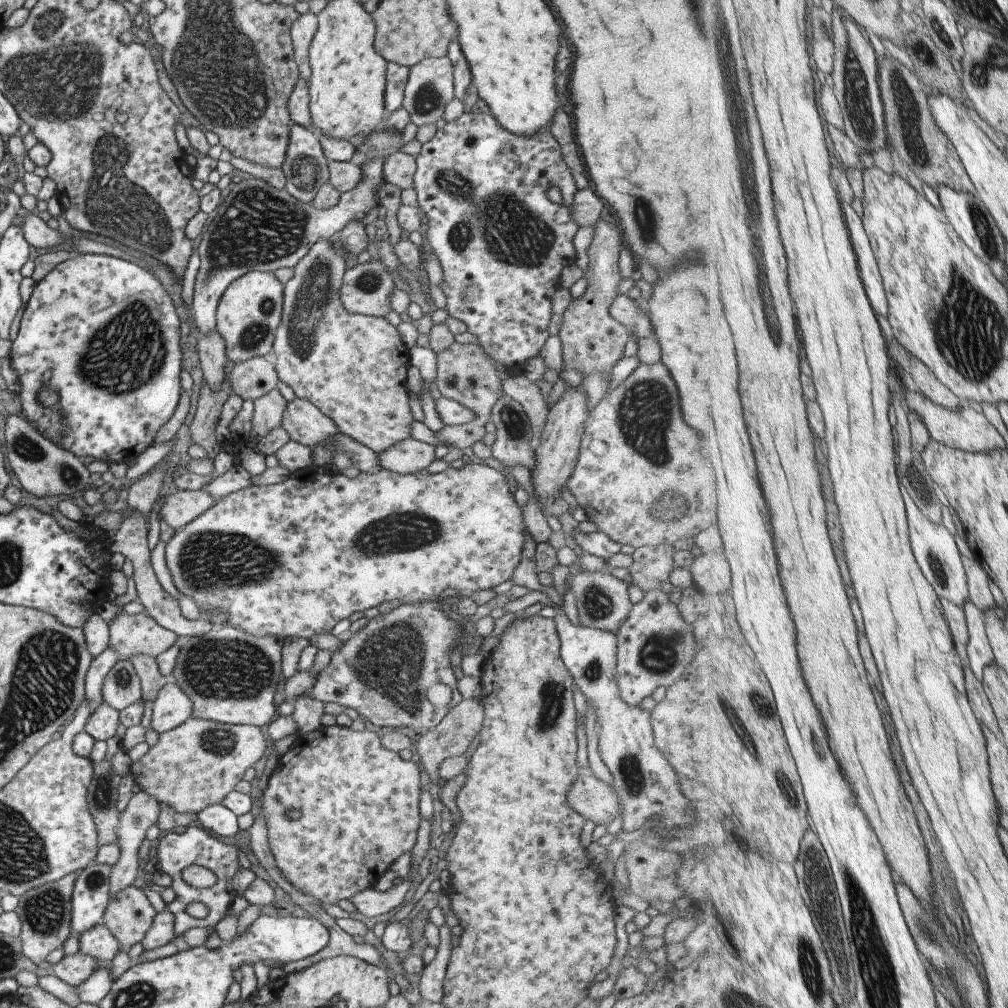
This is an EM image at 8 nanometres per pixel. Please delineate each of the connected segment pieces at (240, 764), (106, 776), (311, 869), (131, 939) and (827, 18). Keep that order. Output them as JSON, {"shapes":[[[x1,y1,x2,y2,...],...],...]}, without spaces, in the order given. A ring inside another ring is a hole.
{"shapes":[[[189,717,183,724,158,734,157,742,149,747,144,756,130,762,130,774,141,792,155,798,158,804,165,804,179,814,197,812,205,807,220,804,225,794,234,790,243,772,263,756,265,750,264,730,253,725,231,725,210,720]],[[103,759,101,762,93,763,91,768,91,782,87,785,86,800,91,820,96,828,97,846,106,844,117,844,117,822,119,822,119,812,115,806,117,801,117,784,119,784,119,776,113,772,111,763]],[[330,725,326,727,319,727,316,731,308,732,306,737,303,737,303,748,299,754,295,754,297,750,293,750,293,760,283,762,281,772,283,774,275,774,275,771,269,775,267,780,267,788,261,796,261,814,265,818,265,826,267,826,267,846,269,849,270,857,273,859,273,864,279,868,281,875,289,882,289,884,307,894,315,900,325,905,336,905,339,900,351,898,357,892,363,892,365,888,369,888,375,884,377,878,381,878,384,872,391,866,395,858,399,858,401,854,409,852,415,844,415,833,417,826,419,826,419,767,415,758,410,760,403,760,399,754,393,750,387,750,381,746,377,734,363,729,362,731,353,731,349,727,340,727,338,725],[295,810,299,812,297,820,287,818,287,812]],[[131,885,123,888,104,908,102,924,121,948,128,948,143,940,156,914,142,889]],[[824,9,817,10,813,14,813,22,815,22,815,34,813,34,813,58,815,58,816,66,821,68,824,74,832,76,835,72,835,44,831,33,832,17]]]}

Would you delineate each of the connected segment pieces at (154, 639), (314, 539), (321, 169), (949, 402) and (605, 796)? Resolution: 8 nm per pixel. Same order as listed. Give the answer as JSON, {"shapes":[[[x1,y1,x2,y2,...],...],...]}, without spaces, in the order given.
{"shapes":[[[123,611,108,622,107,634,107,648,115,650,117,661,137,654,156,657,180,639,145,613,132,615]],[[473,461,464,464,461,468,448,467,437,473,430,473,426,468,413,474,397,474,397,472,381,469,376,473,359,473,353,478,335,474,329,468,311,464,292,471,282,482,266,486,250,485,218,499,203,514,174,531,165,543,165,564,175,588,179,593,191,596,190,599,198,606,199,612,204,617,211,610,219,610,227,616,225,627,237,628,253,636,274,636,281,641,287,638,300,638,307,641,315,635,329,634,339,620,348,618,353,612,364,612,371,607,377,608,382,602,437,603,441,601,443,590,447,588,461,595,475,594,478,590,493,589,498,583,511,579,515,566,519,564,523,542,525,542,525,525,521,517,521,510,513,500,513,492,509,490,509,483,505,480,505,476,486,462]],[[295,122,289,124,289,134,285,158,281,165,281,172,285,175,285,190,299,202,312,203,317,190,328,180,328,160,322,153,321,140,313,129,297,126]],[[881,316,881,328,889,341,889,354,893,356,895,364,904,369,909,386,916,388,938,405,943,405,951,410,957,410,964,405,962,400,957,398,957,393,947,388,936,375,933,364,913,354,902,353,901,342,893,335,892,324,888,316]],[[580,771,567,796,571,810,592,821,595,826,607,826,619,813,619,800,611,785,597,780,589,771]]]}

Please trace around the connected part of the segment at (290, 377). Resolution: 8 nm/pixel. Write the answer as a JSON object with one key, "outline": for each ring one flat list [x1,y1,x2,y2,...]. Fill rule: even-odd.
{"outline":[[328,240,315,242,309,248,309,254,297,261,292,268,293,276,283,287,281,318,273,333,271,358,279,382,289,386,294,396,309,400,337,425,340,432,377,455,409,437,412,418,405,390,408,348,399,338,395,326,384,317,357,315,343,308,339,286,344,268,345,260]]}

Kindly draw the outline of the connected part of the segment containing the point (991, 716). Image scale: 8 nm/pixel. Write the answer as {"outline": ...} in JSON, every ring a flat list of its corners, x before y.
{"outline":[[965,662,965,676,967,676,968,697,977,716,981,716,980,723,982,726,990,728,993,734,1001,736,998,718,987,692,983,690,983,682,975,676,975,672,971,670,971,666,967,662]]}

